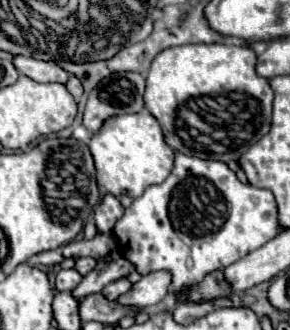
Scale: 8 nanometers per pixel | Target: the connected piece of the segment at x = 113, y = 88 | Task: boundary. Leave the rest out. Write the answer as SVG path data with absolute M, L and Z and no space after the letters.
M115 73L105 77L87 99L83 125L97 133L101 125L115 115L143 111L145 79L139 73Z

